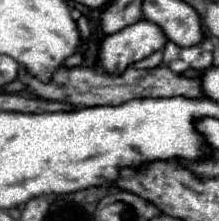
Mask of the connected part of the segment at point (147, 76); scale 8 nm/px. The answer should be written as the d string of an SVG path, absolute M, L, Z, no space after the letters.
M159 65L155 69L135 69L135 67L127 67L127 71L123 71L121 75L103 75L95 69L87 69L87 67L75 67L75 69L67 69L61 67L53 73L53 79L49 83L43 83L35 77L31 77L25 69L21 69L19 79L29 87L29 91L41 99L49 99L49 101L61 101L61 103L69 103L73 107L95 107L95 105L121 105L127 103L131 99L137 97L201 97L203 89L201 89L201 79L199 77L183 77L183 75L175 75L169 67Z

